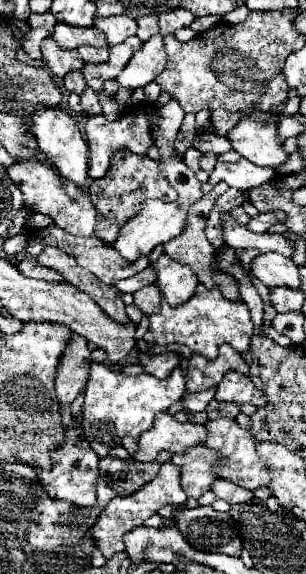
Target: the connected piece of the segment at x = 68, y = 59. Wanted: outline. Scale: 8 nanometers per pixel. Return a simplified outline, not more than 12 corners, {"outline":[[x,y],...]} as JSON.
{"outline":[[53,38],[43,40],[41,54],[51,74],[63,78],[85,62],[77,50],[63,50]]}

